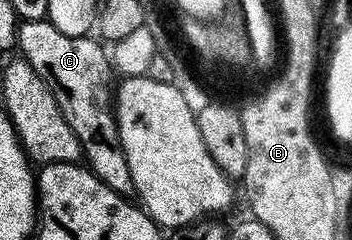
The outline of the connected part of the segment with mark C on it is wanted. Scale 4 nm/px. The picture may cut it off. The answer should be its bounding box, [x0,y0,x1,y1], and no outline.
[16,19,135,197]

